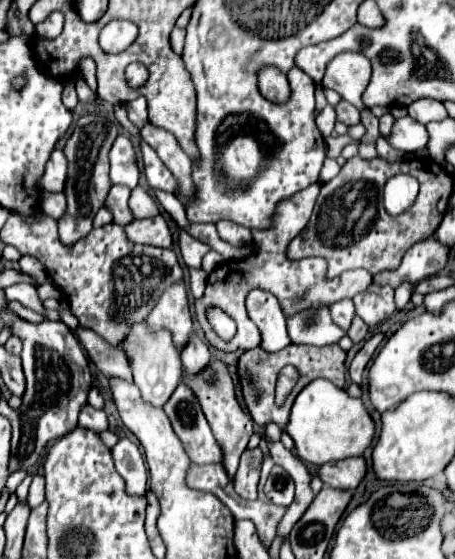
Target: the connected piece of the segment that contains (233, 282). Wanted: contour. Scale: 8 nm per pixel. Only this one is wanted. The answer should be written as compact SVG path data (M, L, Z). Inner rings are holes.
M313 183L309 189L293 195L293 199L285 199L285 201L277 203L277 211L273 215L271 227L265 229L265 231L253 231L255 251L247 259L229 261L229 265L217 267L209 275L207 289L205 289L203 297L195 301L195 313L197 313L199 325L205 333L205 339L215 349L229 353L229 351L247 351L247 349L261 345L261 333L257 331L257 327L253 325L253 321L247 317L247 311L245 311L245 295L253 287L261 287L265 291L271 291L279 299L281 309L285 311L285 317L293 317L293 315L297 315L297 311L321 309L321 307L327 307L335 301L341 301L343 297L355 297L357 293L361 293L365 287L371 285L371 273L365 271L365 269L343 273L343 275L337 277L337 281L327 281L325 279L327 263L323 258L310 257L306 258L306 262L295 262L287 259L285 249L287 249L289 241L293 237L297 237L297 233L301 233L301 229L305 229L305 223L311 217L317 195L319 195L319 185ZM207 305L217 305L227 315L231 315L235 319L237 335L229 343L219 341L219 337L215 337L213 329L205 321L205 307Z

